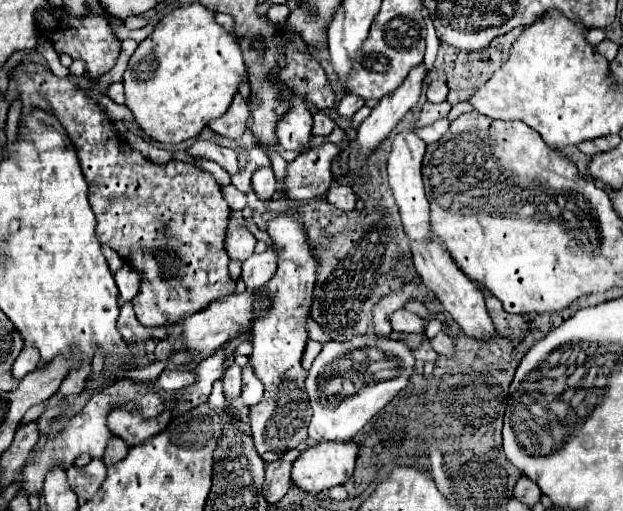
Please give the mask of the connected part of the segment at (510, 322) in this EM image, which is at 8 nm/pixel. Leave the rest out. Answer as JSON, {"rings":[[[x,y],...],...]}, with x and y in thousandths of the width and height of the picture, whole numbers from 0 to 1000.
{"rings":[[[791,577],[782,581],[782,609],[795,624],[795,644],[801,648],[801,656],[814,663],[839,663],[846,648],[846,632],[849,632],[843,620],[814,613]]]}

